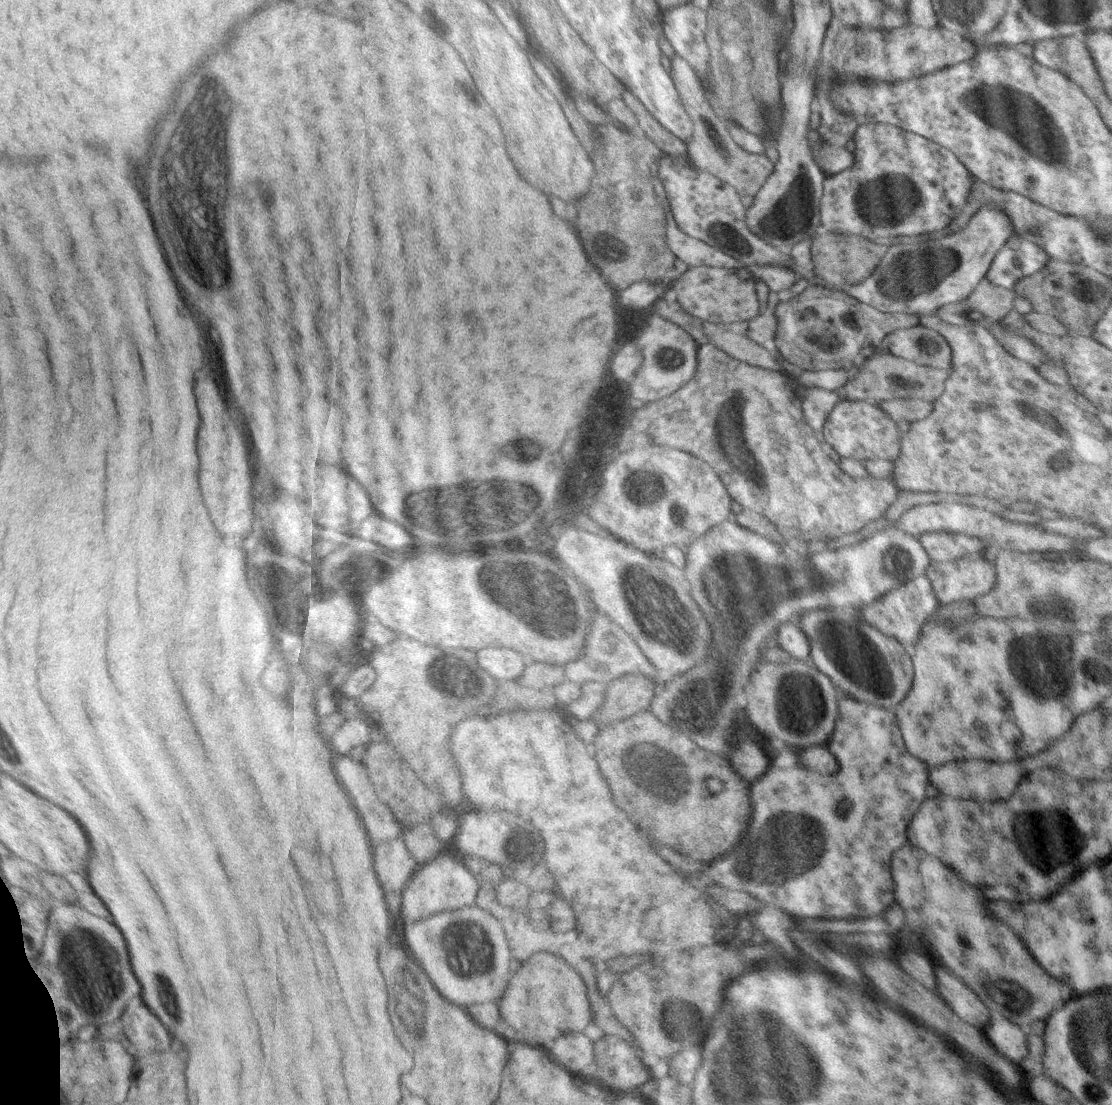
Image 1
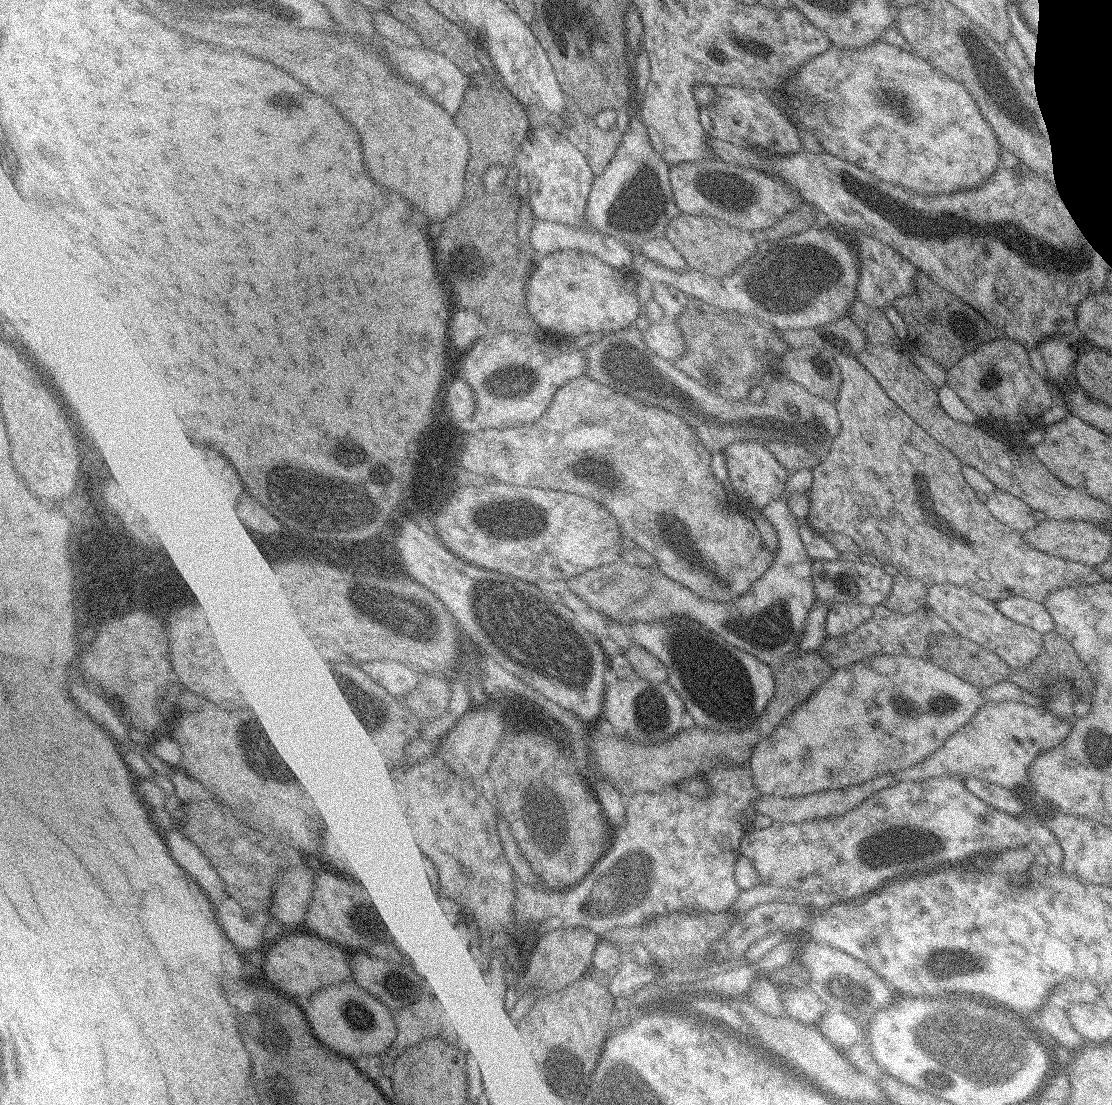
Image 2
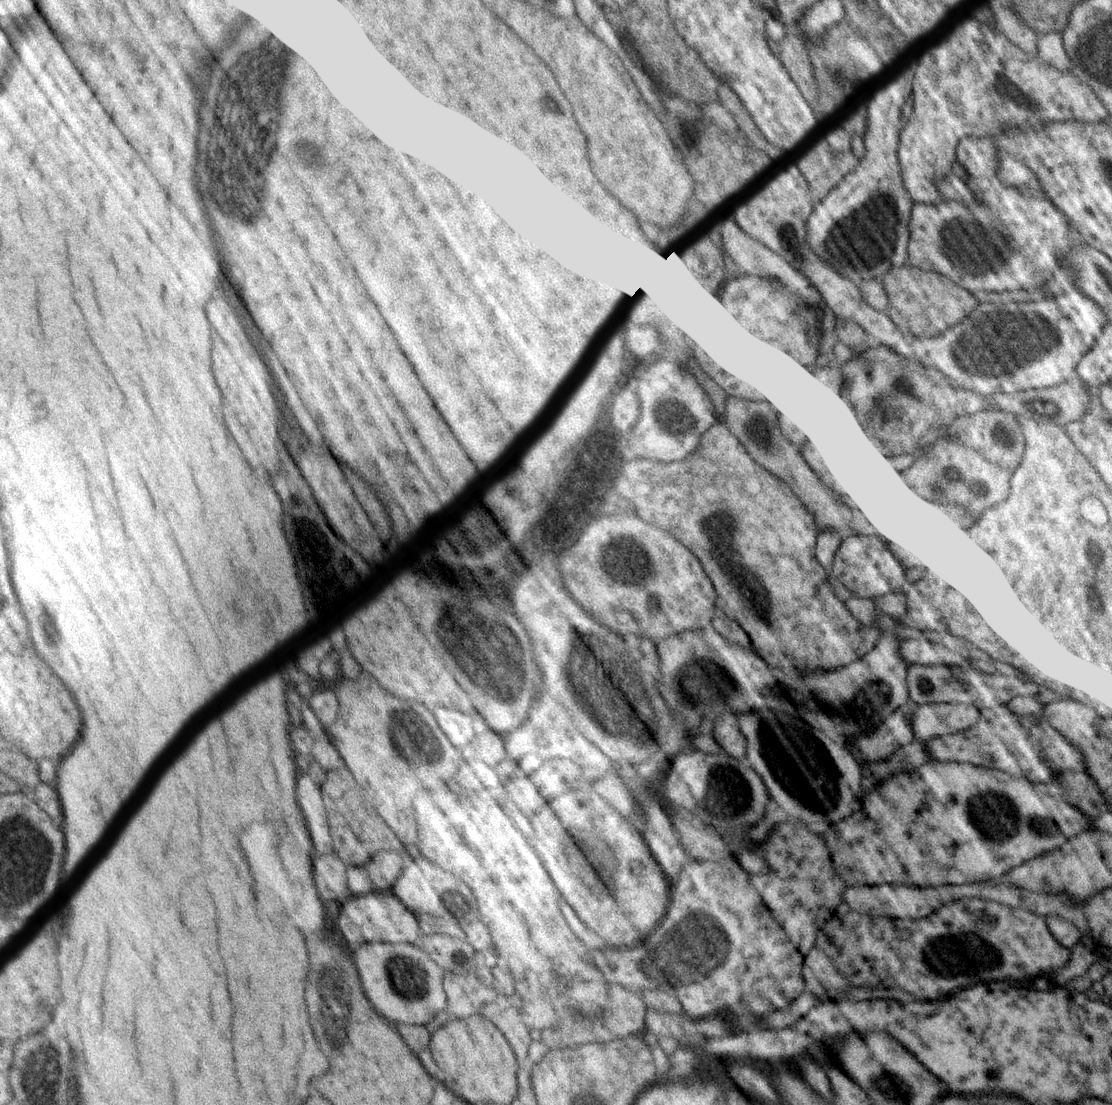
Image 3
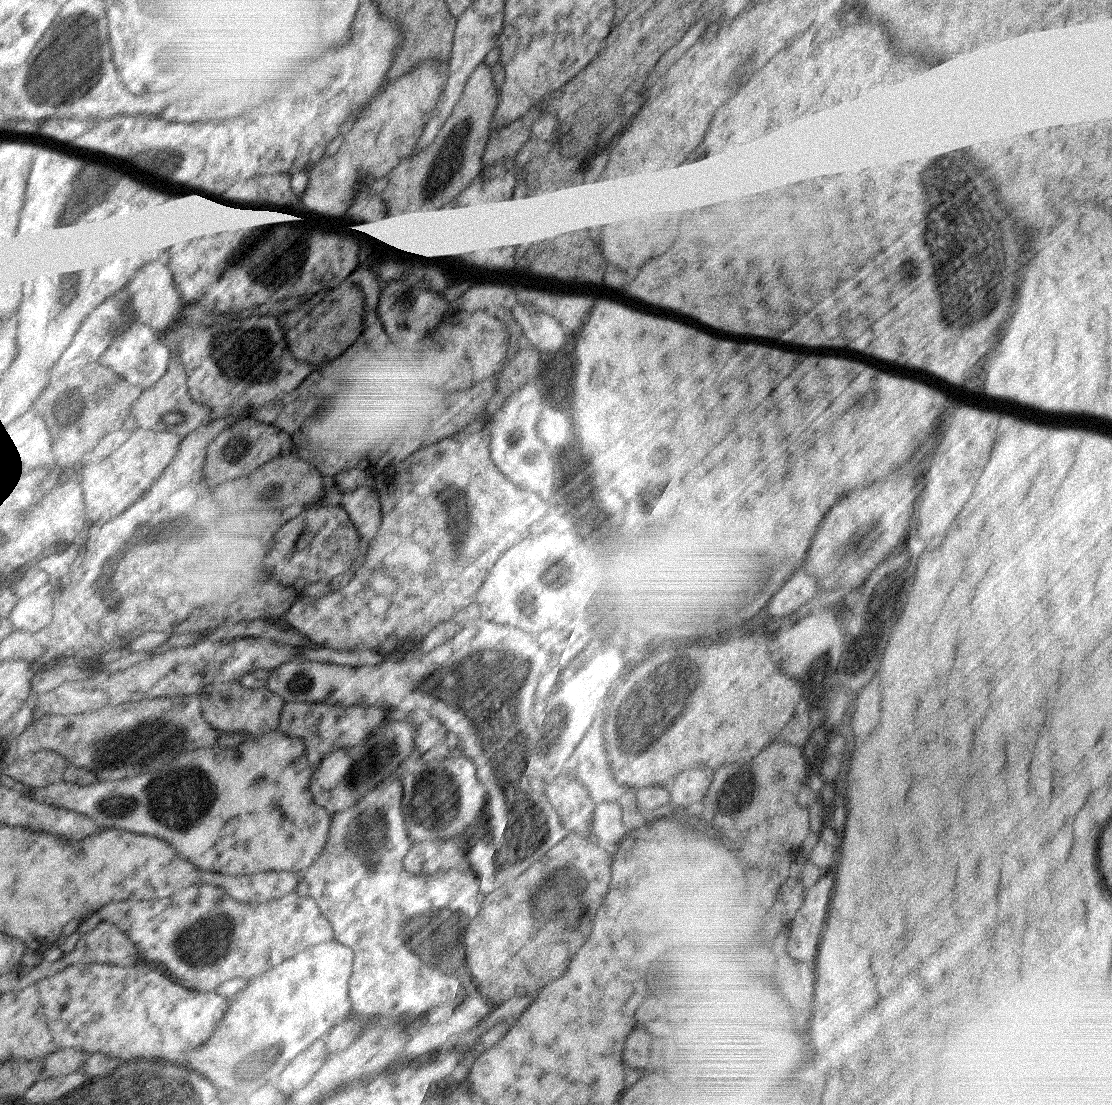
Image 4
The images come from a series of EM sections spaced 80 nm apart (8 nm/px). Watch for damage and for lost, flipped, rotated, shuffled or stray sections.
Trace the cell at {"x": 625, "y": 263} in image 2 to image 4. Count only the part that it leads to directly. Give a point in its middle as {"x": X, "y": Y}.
{"x": 488, "y": 294}

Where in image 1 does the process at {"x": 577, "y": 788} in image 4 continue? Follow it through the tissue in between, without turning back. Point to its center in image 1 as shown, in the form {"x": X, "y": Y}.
{"x": 630, "y": 696}

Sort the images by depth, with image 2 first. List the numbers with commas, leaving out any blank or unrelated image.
2, 3, 1, 4

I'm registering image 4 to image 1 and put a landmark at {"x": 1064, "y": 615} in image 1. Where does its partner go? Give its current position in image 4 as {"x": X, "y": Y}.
{"x": 146, "y": 753}

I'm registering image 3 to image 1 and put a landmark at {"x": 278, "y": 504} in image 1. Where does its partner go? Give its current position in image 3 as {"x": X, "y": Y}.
{"x": 305, "y": 452}

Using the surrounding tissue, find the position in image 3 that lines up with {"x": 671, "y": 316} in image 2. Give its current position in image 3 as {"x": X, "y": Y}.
{"x": 850, "y": 365}

